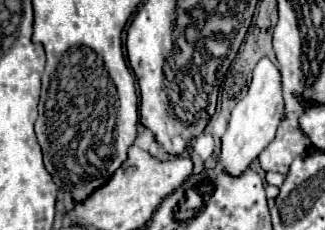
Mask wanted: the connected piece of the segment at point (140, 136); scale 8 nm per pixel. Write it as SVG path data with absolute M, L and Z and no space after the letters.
M140 123L138 124L137 130L137 137L131 147L135 145L135 147L139 147L139 149L143 149L143 151L149 153L150 146L153 140L155 140L153 134Z

